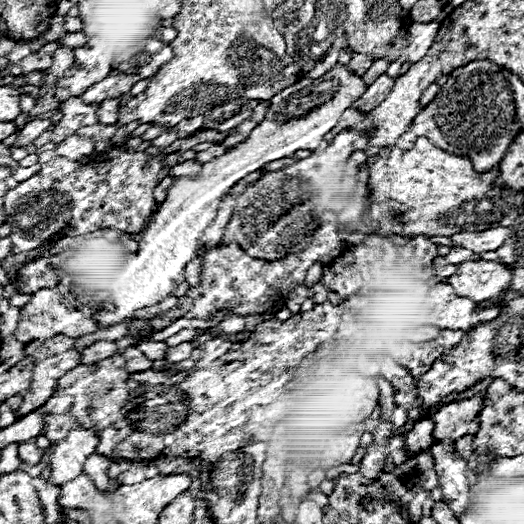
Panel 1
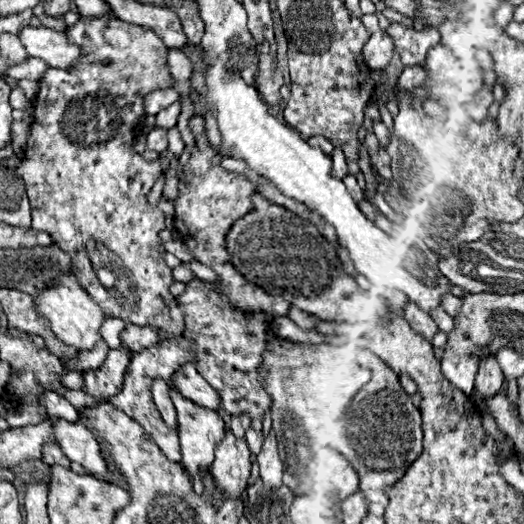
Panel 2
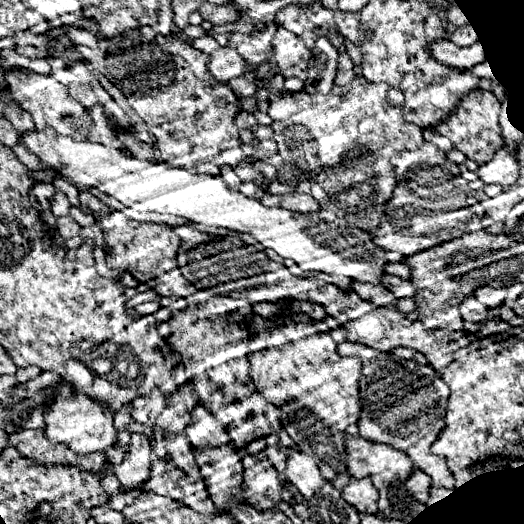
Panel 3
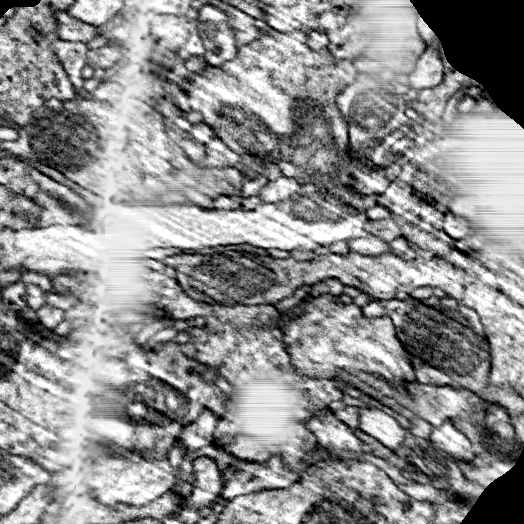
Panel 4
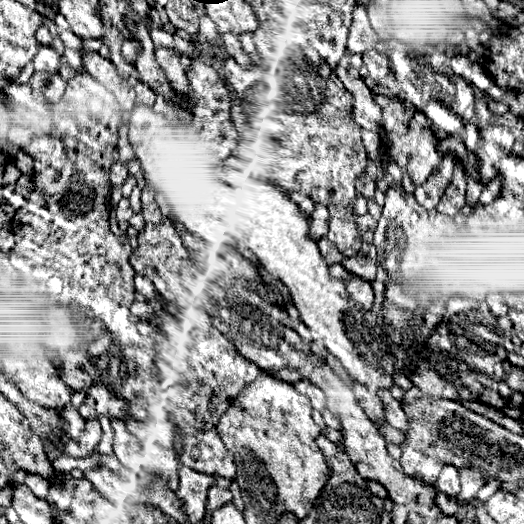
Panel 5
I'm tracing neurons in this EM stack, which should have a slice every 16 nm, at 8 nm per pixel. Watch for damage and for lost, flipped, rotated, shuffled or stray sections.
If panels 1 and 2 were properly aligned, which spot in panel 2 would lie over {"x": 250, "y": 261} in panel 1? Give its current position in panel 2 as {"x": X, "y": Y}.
{"x": 231, "y": 219}

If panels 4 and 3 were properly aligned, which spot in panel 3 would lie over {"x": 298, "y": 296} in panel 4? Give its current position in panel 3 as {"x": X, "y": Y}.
{"x": 279, "y": 304}

